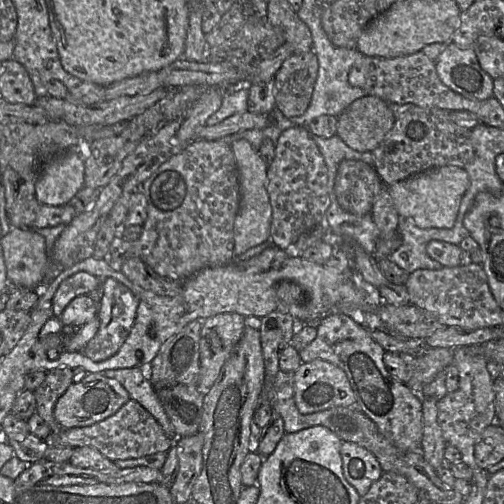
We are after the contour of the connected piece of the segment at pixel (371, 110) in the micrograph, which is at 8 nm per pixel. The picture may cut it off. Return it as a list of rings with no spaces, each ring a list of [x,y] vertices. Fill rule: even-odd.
[[[367,95],[354,101],[341,113],[336,135],[353,150],[373,152],[395,122],[396,117],[387,102]]]

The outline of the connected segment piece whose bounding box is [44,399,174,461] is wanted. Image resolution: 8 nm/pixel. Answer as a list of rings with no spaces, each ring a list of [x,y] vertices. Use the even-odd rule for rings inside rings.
[[[130,399],[108,418],[84,427],[64,428],[59,433],[51,432],[44,440],[49,447],[90,446],[111,461],[140,458],[158,452],[168,452],[174,440],[168,437],[158,421],[137,401]]]

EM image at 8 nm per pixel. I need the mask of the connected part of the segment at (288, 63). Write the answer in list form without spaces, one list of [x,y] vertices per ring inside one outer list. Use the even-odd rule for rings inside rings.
[[[312,50],[286,59],[273,78],[276,110],[287,119],[303,115],[317,75],[318,58]]]

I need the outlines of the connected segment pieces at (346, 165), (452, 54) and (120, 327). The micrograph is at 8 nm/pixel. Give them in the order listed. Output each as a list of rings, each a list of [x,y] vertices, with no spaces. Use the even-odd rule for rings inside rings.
[[[348,159],[338,166],[334,190],[339,205],[345,211],[365,215],[371,213],[383,185],[373,165]]]
[[[453,42],[435,61],[437,74],[444,85],[470,100],[486,100],[493,97],[493,78],[480,66],[472,49],[462,49]]]
[[[106,278],[103,281],[101,282],[102,297],[96,316],[99,320],[99,329],[83,349],[83,353],[88,358],[97,362],[110,358],[122,347],[134,324],[139,304],[138,298],[124,285],[113,278]]]

